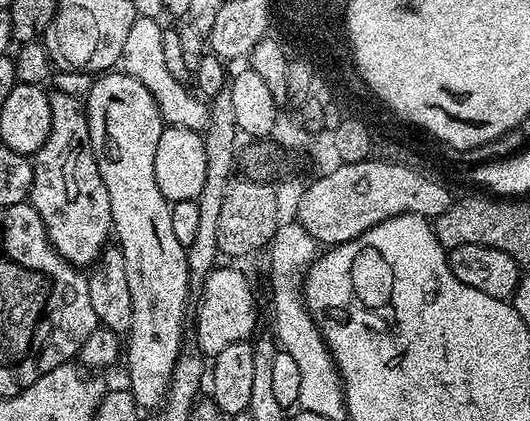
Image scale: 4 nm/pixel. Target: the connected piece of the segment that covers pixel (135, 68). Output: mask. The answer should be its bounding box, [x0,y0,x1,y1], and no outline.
[120,16,210,134]

